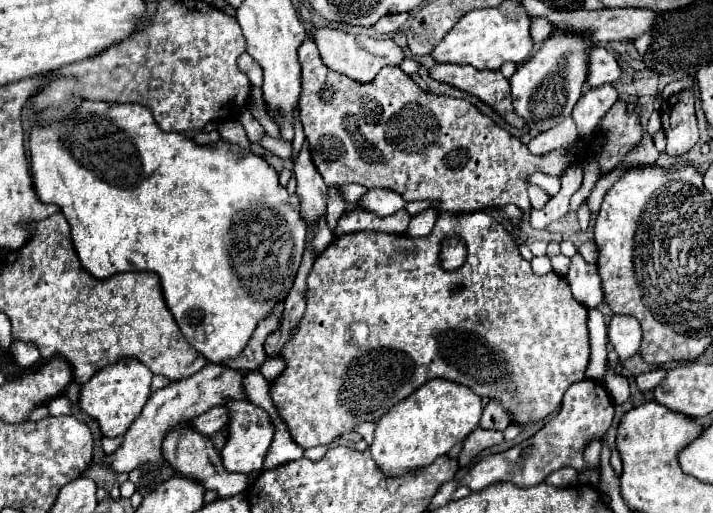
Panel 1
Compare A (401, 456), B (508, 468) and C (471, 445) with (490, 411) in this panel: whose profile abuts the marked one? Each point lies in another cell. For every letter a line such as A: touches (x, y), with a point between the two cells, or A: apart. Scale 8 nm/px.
A: touches (481, 414)
B: apart
C: touches (490, 429)

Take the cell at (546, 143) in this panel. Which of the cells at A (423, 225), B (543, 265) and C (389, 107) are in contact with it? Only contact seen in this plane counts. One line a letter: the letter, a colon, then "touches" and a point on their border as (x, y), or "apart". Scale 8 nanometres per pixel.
A: apart
B: apart
C: touches (550, 150)

